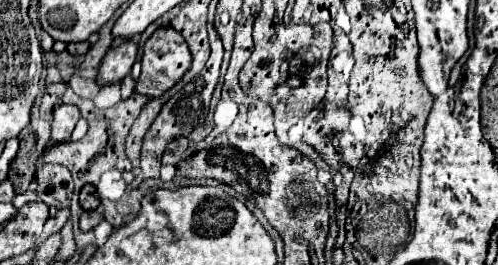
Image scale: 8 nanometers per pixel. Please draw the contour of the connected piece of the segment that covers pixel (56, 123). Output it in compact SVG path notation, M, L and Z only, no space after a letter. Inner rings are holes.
M59 105L53 111L53 127L51 127L51 139L53 141L67 141L75 129L75 123L79 121L81 113L75 105Z

